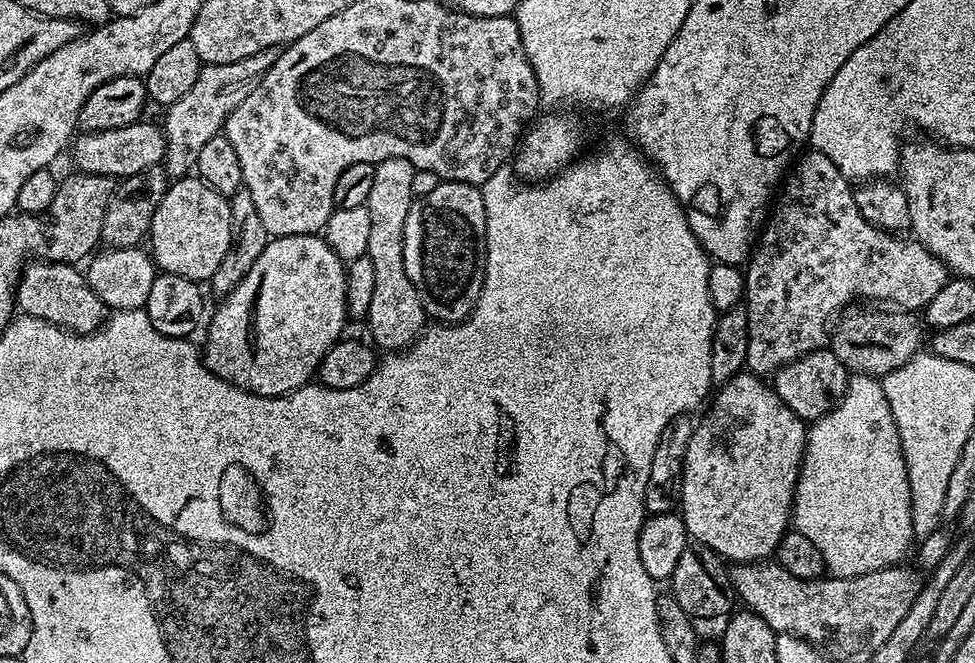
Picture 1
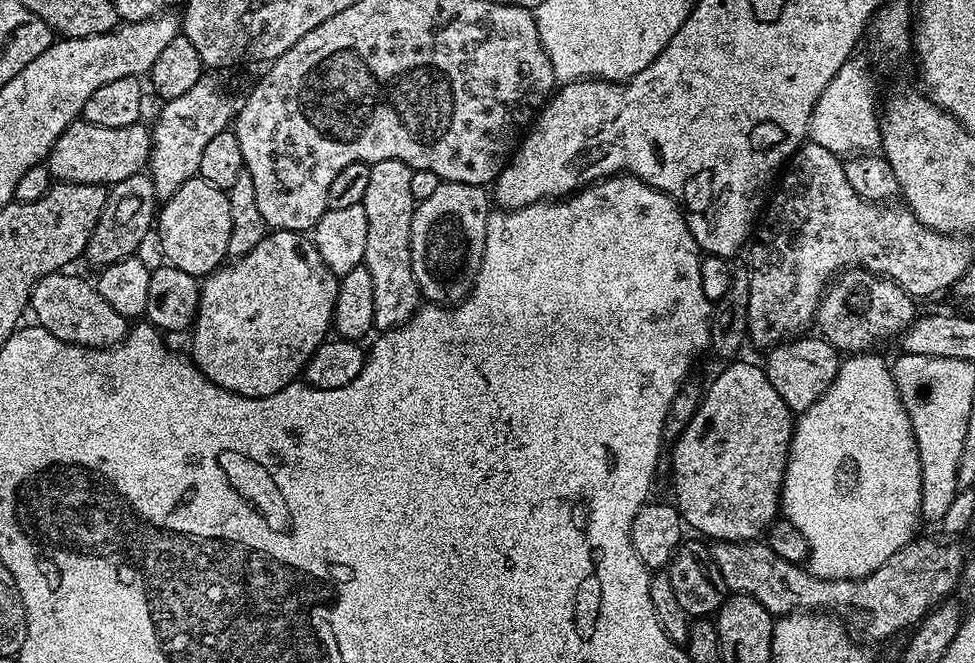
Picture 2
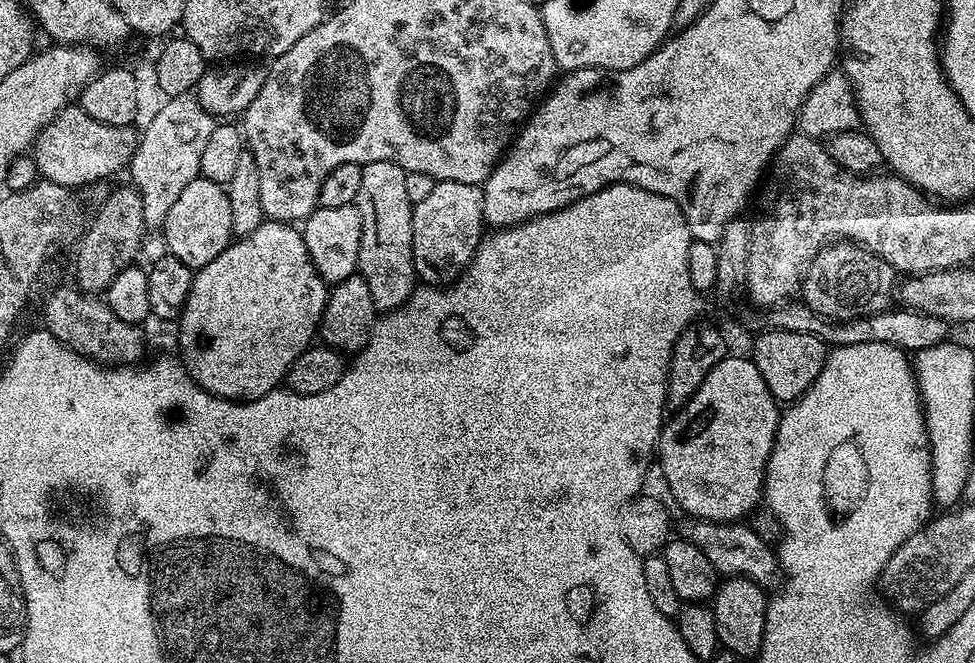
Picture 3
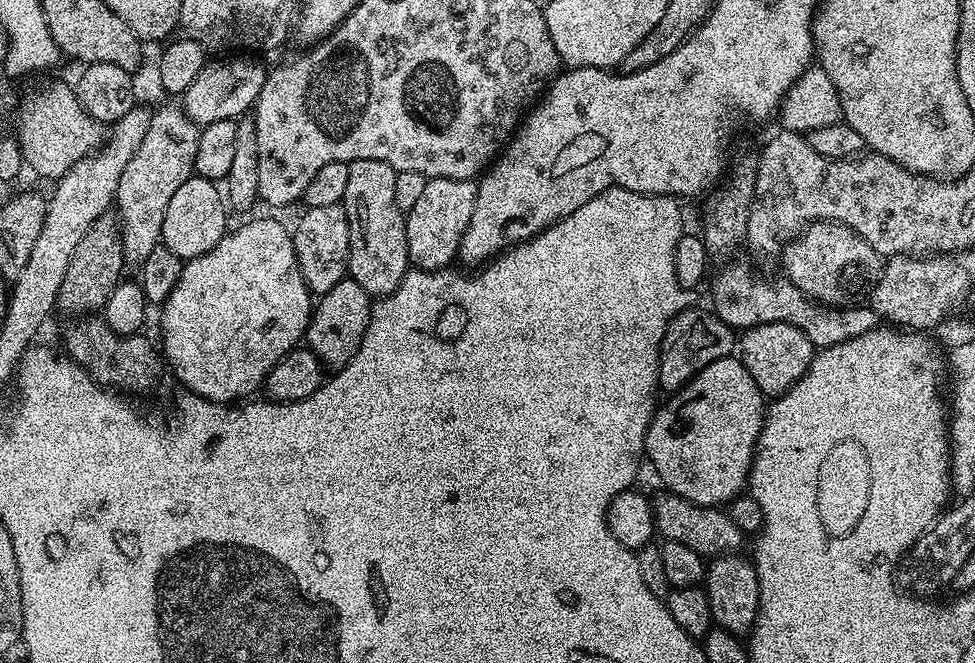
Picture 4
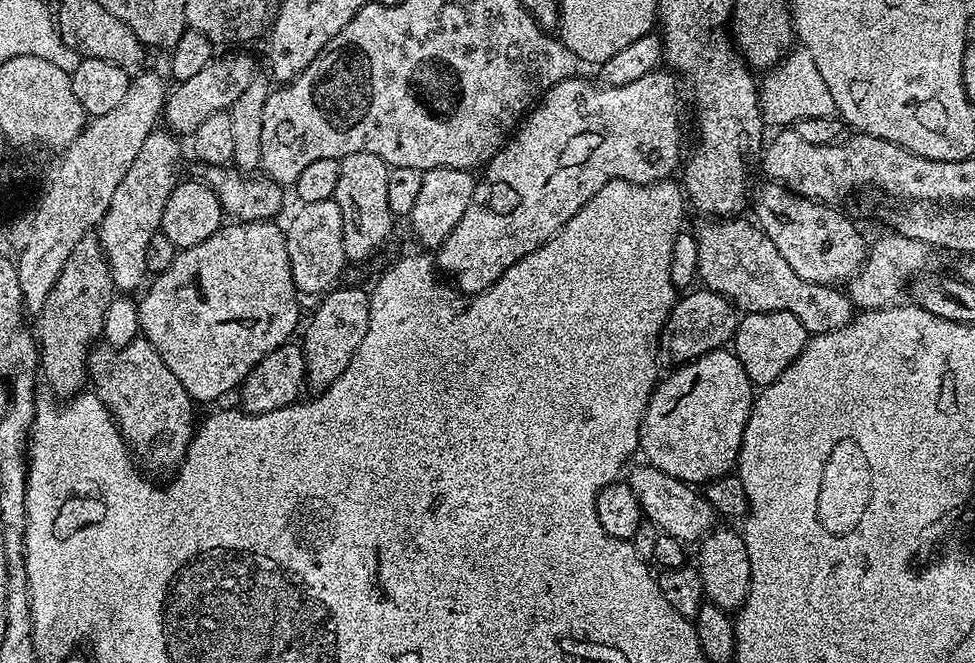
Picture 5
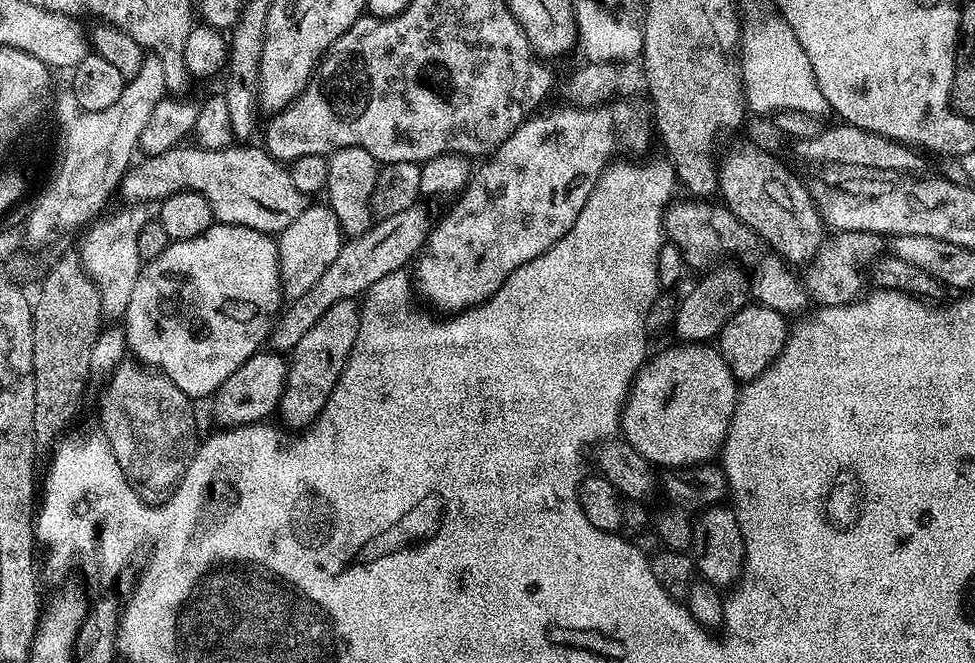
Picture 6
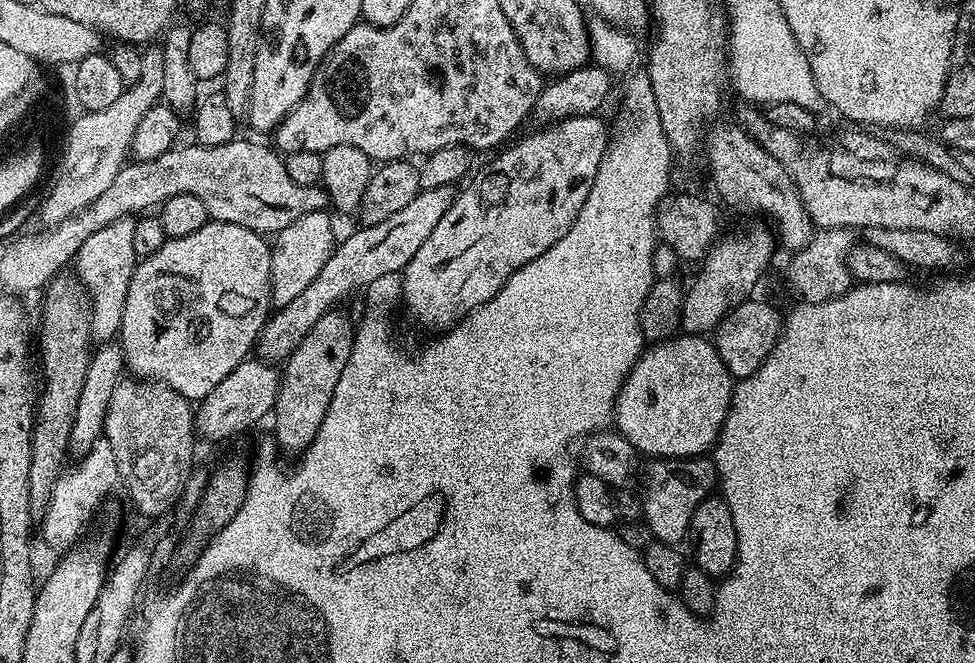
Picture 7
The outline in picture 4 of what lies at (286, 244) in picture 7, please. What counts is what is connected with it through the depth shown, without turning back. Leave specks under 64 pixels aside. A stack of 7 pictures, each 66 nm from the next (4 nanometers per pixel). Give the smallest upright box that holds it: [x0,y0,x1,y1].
[291,203,350,294]

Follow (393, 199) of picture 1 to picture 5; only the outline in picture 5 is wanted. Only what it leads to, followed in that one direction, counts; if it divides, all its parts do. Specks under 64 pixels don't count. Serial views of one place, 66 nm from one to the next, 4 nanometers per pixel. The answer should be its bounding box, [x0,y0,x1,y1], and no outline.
[332,154,394,260]

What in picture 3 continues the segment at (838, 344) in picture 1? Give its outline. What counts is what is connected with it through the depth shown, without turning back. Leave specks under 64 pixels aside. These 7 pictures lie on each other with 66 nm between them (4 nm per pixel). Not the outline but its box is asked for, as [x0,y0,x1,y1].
[802,242,898,321]

